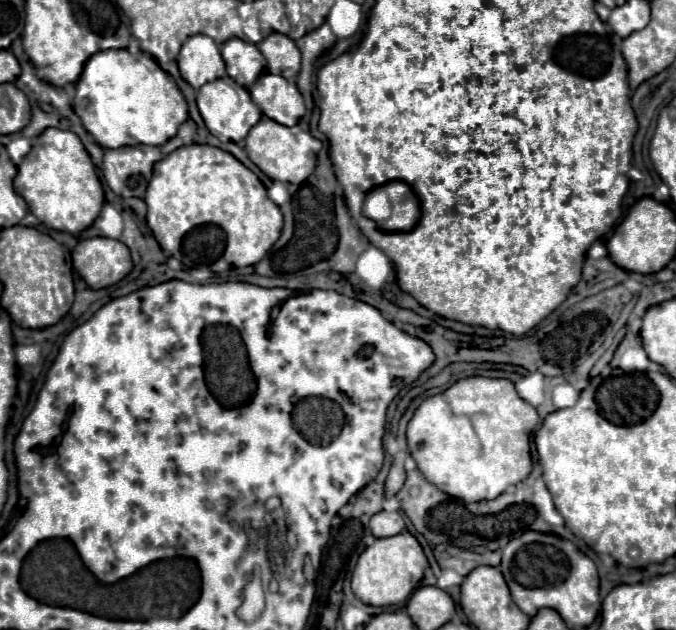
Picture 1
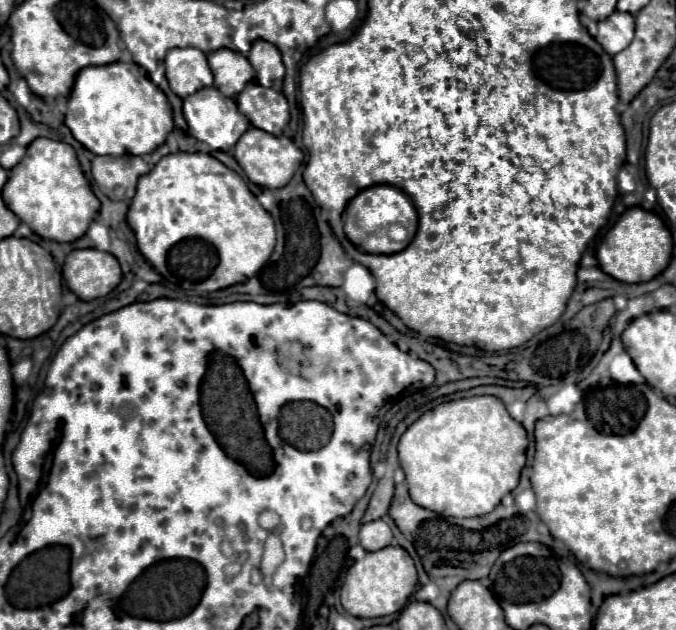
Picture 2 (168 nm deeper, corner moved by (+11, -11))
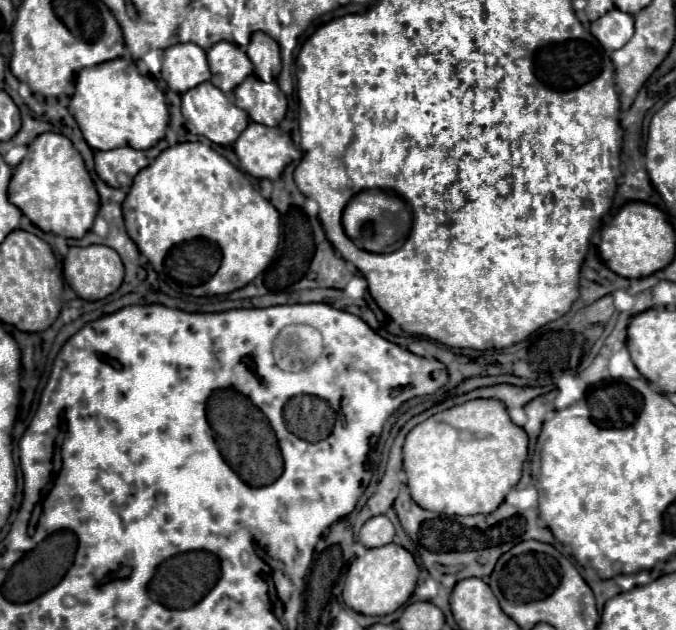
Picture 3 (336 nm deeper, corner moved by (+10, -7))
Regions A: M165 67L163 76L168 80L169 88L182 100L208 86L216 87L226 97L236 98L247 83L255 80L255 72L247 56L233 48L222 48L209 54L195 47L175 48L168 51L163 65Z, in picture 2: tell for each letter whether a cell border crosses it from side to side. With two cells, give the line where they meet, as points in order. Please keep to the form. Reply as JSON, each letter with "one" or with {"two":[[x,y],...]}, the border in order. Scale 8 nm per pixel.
{"A":{"two":[[207,54],[206,59],[212,73],[213,85]]}}

